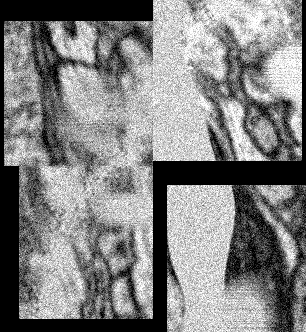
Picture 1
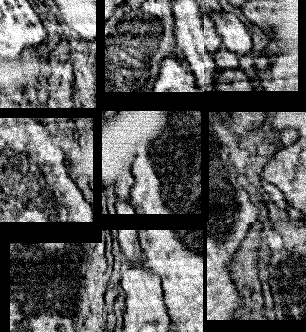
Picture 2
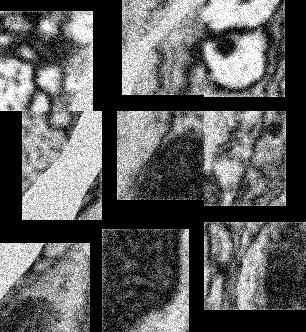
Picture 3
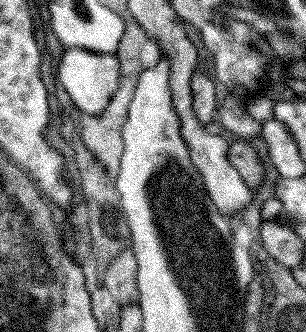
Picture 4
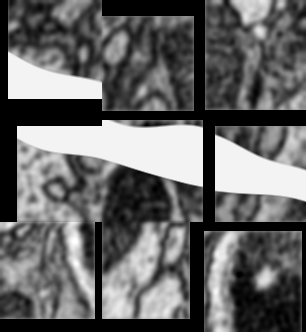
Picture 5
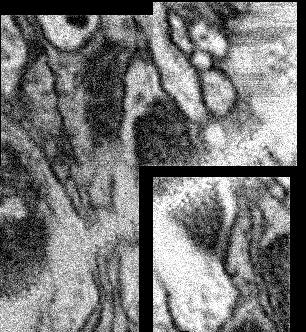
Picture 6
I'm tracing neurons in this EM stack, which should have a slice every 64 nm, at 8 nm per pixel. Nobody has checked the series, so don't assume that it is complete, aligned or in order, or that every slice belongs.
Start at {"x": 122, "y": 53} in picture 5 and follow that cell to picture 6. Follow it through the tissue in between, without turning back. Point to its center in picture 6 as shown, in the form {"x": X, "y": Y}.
{"x": 179, "y": 29}

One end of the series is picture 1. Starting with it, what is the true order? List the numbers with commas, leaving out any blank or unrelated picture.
1, 4, 3, 6, 2, 5

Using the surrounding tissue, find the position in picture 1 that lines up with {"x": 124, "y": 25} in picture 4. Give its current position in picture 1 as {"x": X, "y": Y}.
{"x": 93, "y": 34}

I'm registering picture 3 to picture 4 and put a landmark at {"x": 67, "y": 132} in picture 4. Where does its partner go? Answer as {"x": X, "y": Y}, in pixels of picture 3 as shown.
{"x": 257, "y": 123}

